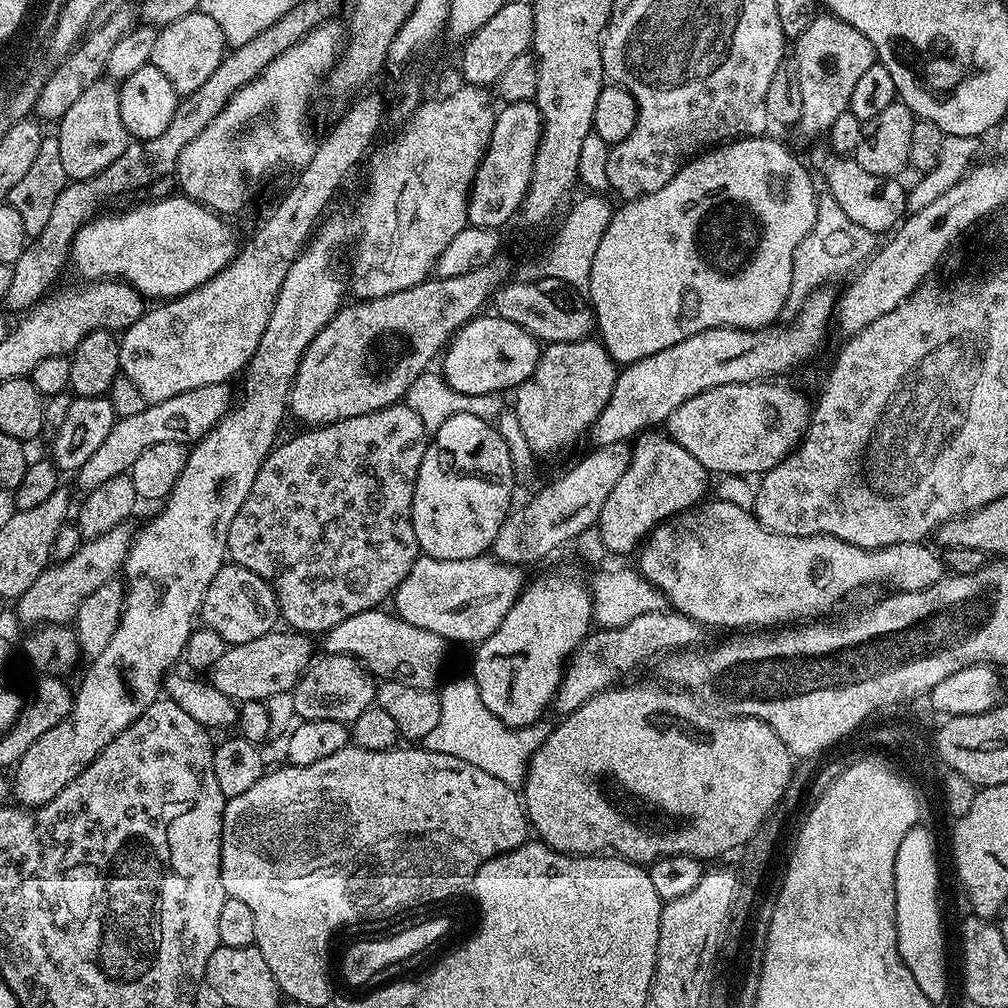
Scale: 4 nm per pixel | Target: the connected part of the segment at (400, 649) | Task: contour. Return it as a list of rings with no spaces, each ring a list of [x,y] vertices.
[[[373,610],[354,614],[346,622],[338,622],[329,632],[323,633],[325,653],[340,652],[359,660],[373,676],[381,681],[406,682],[406,686],[435,689],[441,683],[440,671],[448,656],[449,641],[434,630],[422,630],[422,626],[410,626],[391,611]]]

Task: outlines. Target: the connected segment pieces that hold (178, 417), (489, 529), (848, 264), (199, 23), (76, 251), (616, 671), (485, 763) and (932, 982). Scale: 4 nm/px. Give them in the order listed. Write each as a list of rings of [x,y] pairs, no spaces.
[[[228,384],[198,386],[198,390],[174,394],[174,398],[166,398],[166,402],[149,404],[146,410],[130,418],[117,419],[110,434],[106,434],[102,446],[90,454],[89,460],[75,473],[74,479],[84,487],[85,493],[90,493],[109,478],[131,473],[134,458],[138,458],[138,454],[142,454],[142,450],[149,446],[158,446],[158,442],[178,442],[185,446],[195,444],[233,407],[234,399],[230,389]]]
[[[474,414],[446,418],[428,441],[414,486],[412,521],[421,553],[439,560],[485,555],[513,507],[512,487],[517,484],[510,450],[495,426]]]
[[[821,195],[816,205],[816,227],[800,243],[800,251],[796,254],[795,283],[803,286],[807,280],[816,280],[816,276],[827,281],[832,276],[840,276],[843,272],[850,271],[851,268],[859,269],[877,247],[877,233],[858,226],[858,222],[850,222],[842,206],[838,206],[832,196]]]
[[[197,10],[178,18],[178,22],[163,25],[157,31],[151,63],[162,70],[163,76],[170,81],[170,86],[174,86],[177,97],[183,98],[198,90],[198,86],[203,86],[210,79],[210,74],[218,70],[228,47],[218,22],[214,22],[210,14]]]
[[[169,194],[163,200],[149,200],[128,208],[125,212],[112,212],[109,216],[97,214],[81,226],[72,239],[70,264],[84,282],[93,280],[123,280],[140,291],[140,295],[153,301],[163,302],[184,296],[190,290],[202,286],[214,274],[218,274],[235,258],[238,239],[227,224],[211,208],[205,208],[197,200],[183,194]]]
[[[675,610],[642,614],[642,618],[626,622],[626,626],[593,631],[585,636],[565,667],[564,677],[556,691],[554,712],[560,718],[570,715],[578,710],[578,706],[590,702],[590,698],[594,698],[599,692],[608,691],[619,681],[616,680],[619,676],[634,671],[639,664],[644,664],[655,656],[660,658],[670,652],[695,649],[701,643],[700,632],[701,625]]]
[[[471,678],[452,680],[446,684],[439,689],[442,714],[438,717],[438,726],[426,734],[422,746],[438,754],[462,758],[462,762],[470,762],[470,766],[478,766],[478,770],[486,770],[486,774],[494,774],[494,778],[519,789],[528,773],[530,758],[538,746],[550,738],[553,725],[541,718],[525,728],[511,728],[486,710],[486,702],[482,702],[482,694],[478,694],[478,686]]]
[[[917,824],[906,832],[902,838],[898,852],[895,854],[895,916],[898,918],[899,945],[897,950],[902,954],[902,960],[911,965],[917,980],[929,996],[936,996],[939,1003],[944,1000],[940,992],[949,989],[950,980],[940,980],[940,972],[950,972],[946,961],[944,948],[944,928],[936,924],[936,919],[942,915],[942,909],[938,906],[938,862],[936,860],[936,838],[923,826]]]

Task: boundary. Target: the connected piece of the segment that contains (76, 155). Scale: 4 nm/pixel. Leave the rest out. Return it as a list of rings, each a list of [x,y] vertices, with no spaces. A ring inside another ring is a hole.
[[[111,78],[95,80],[66,110],[66,114],[58,122],[58,150],[62,153],[62,166],[66,169],[69,181],[88,180],[96,176],[114,158],[122,155],[130,143],[126,126],[122,126],[122,110],[118,107],[120,89],[117,81]]]

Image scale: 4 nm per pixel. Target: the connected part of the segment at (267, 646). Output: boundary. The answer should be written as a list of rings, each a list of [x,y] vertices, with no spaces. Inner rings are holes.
[[[273,630],[262,638],[254,638],[254,642],[242,642],[228,647],[214,662],[214,666],[207,669],[207,679],[222,694],[226,694],[234,702],[246,700],[268,701],[272,695],[291,693],[300,676],[308,669],[314,659],[312,653],[311,635],[291,630]]]

